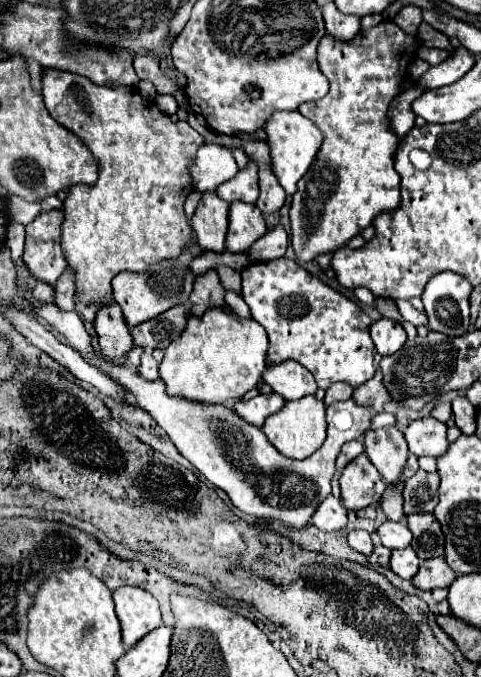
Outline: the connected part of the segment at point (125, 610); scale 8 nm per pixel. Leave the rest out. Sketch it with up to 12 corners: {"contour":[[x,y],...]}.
{"contour":[[121,586],[113,602],[125,648],[161,624],[159,602]]}

